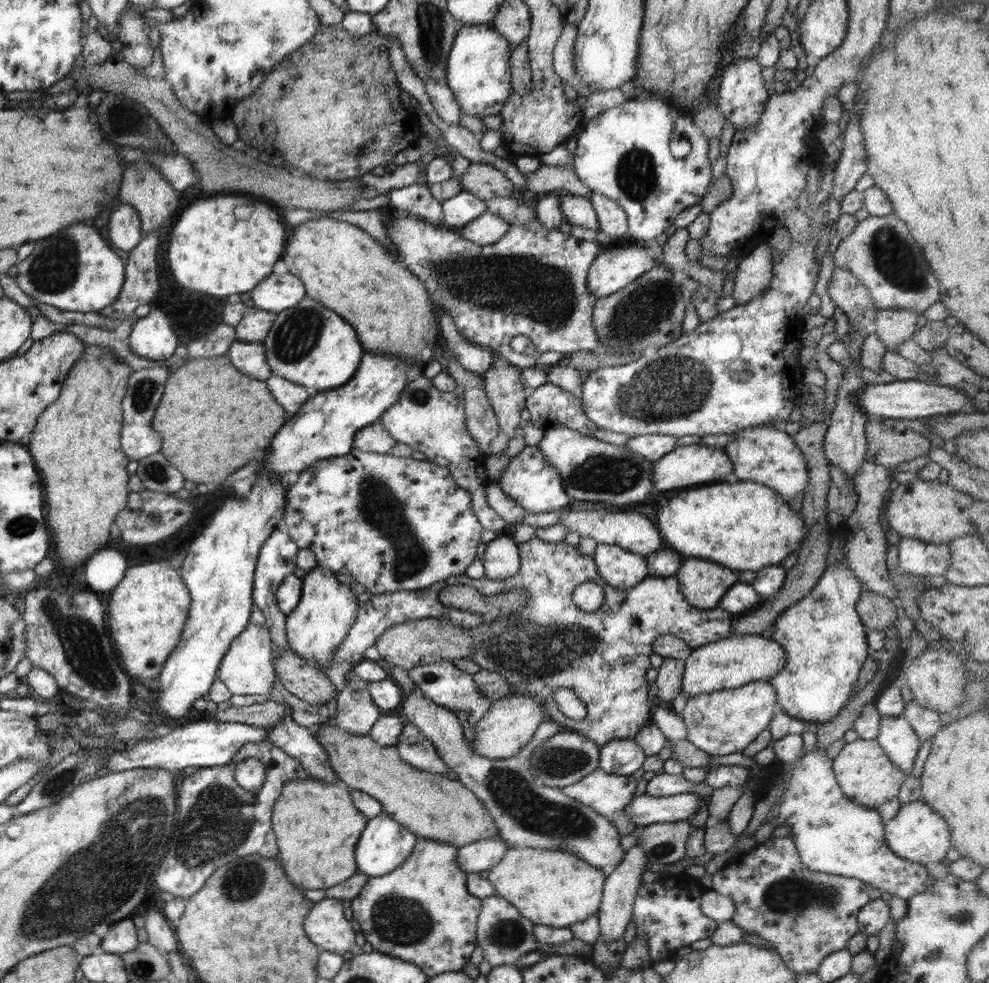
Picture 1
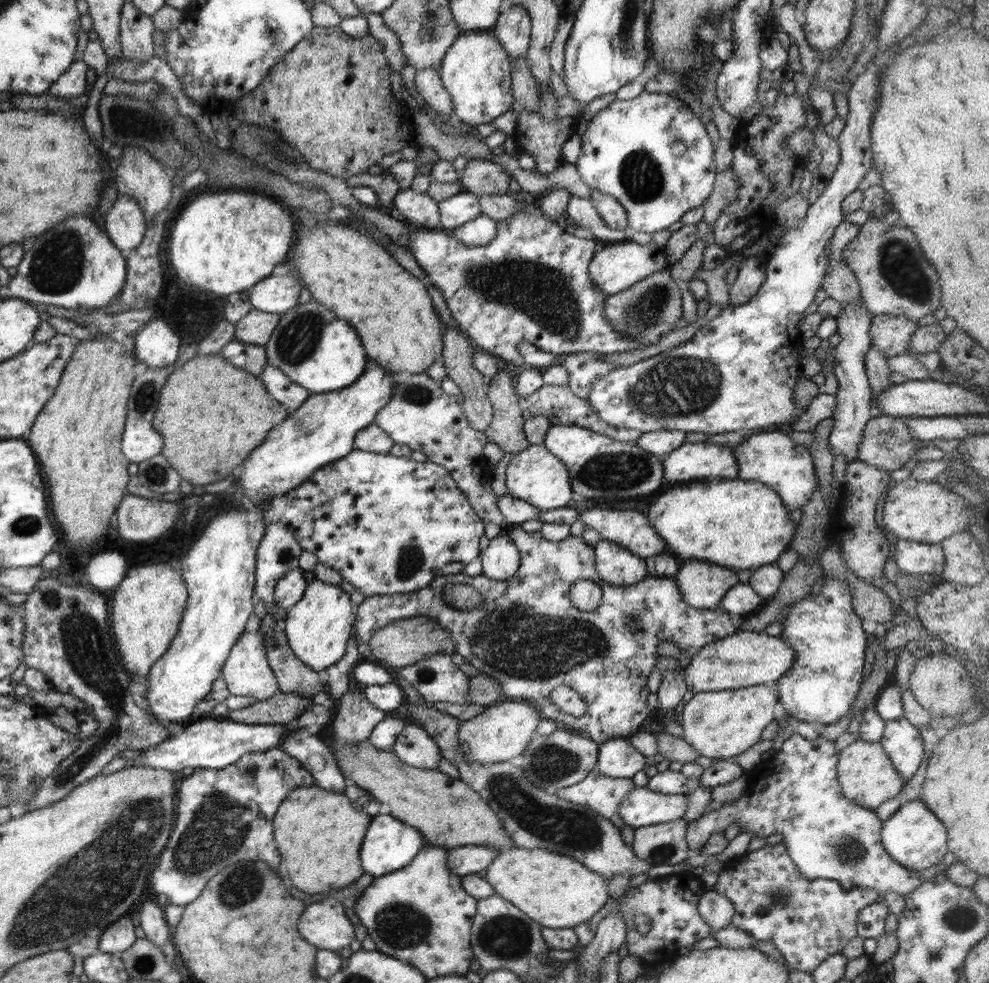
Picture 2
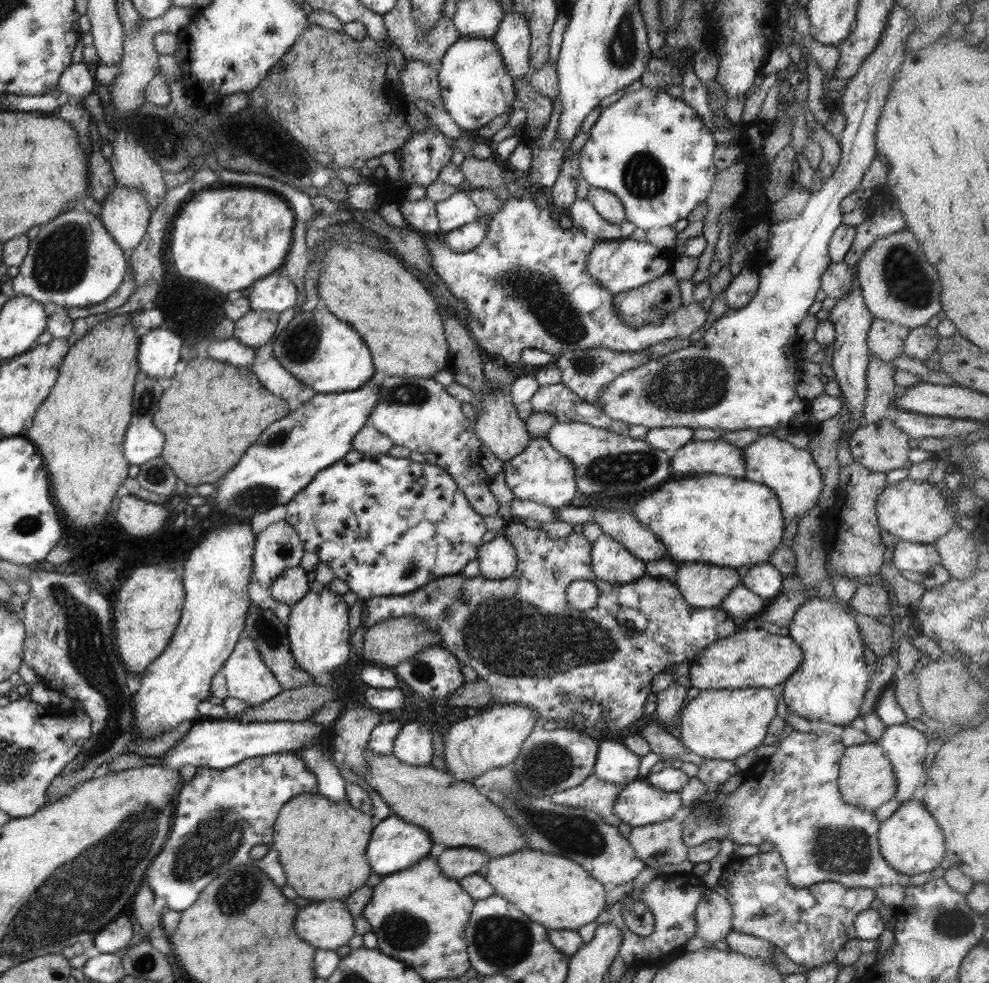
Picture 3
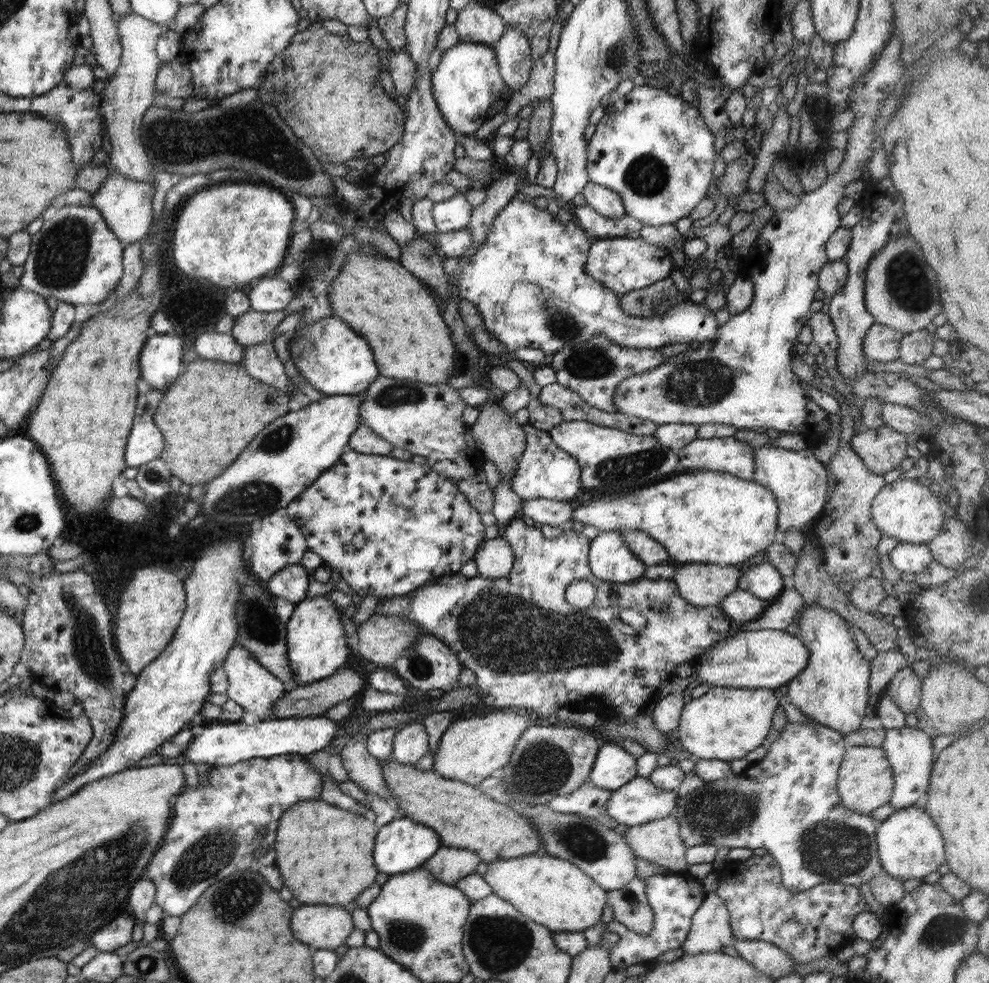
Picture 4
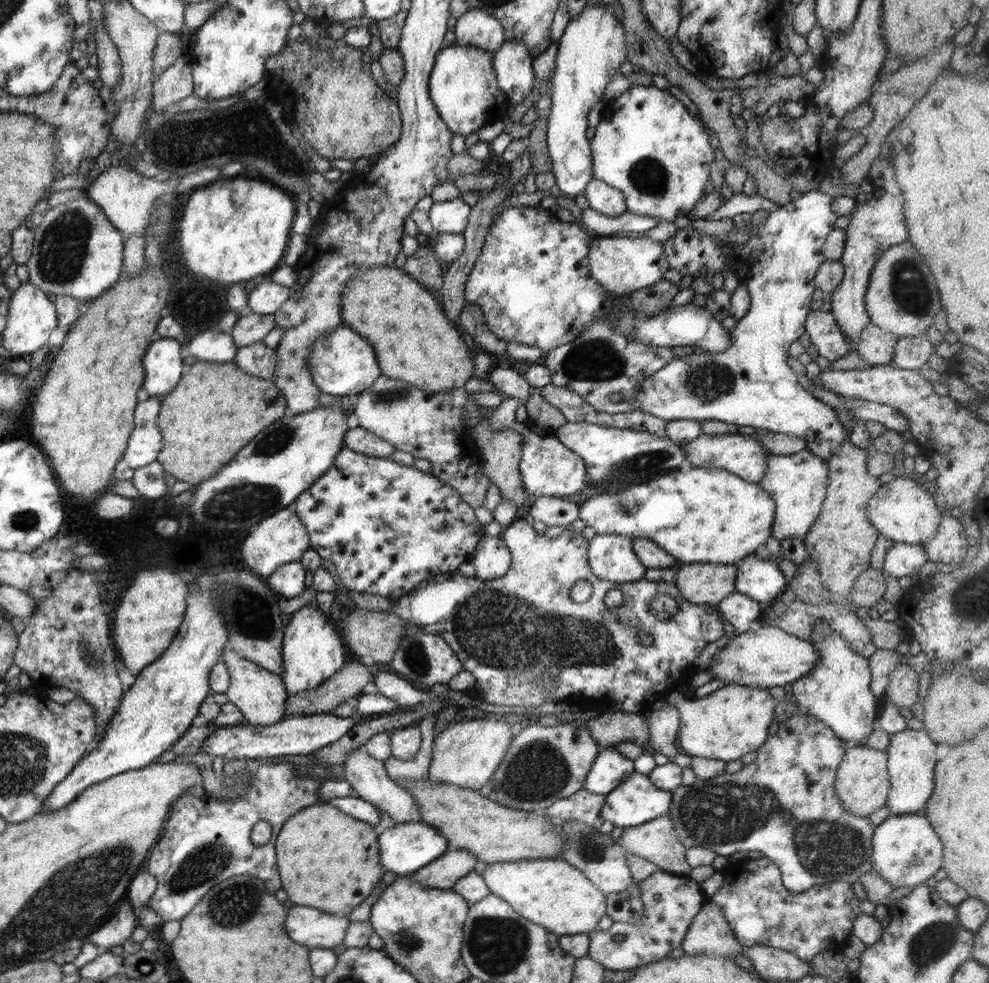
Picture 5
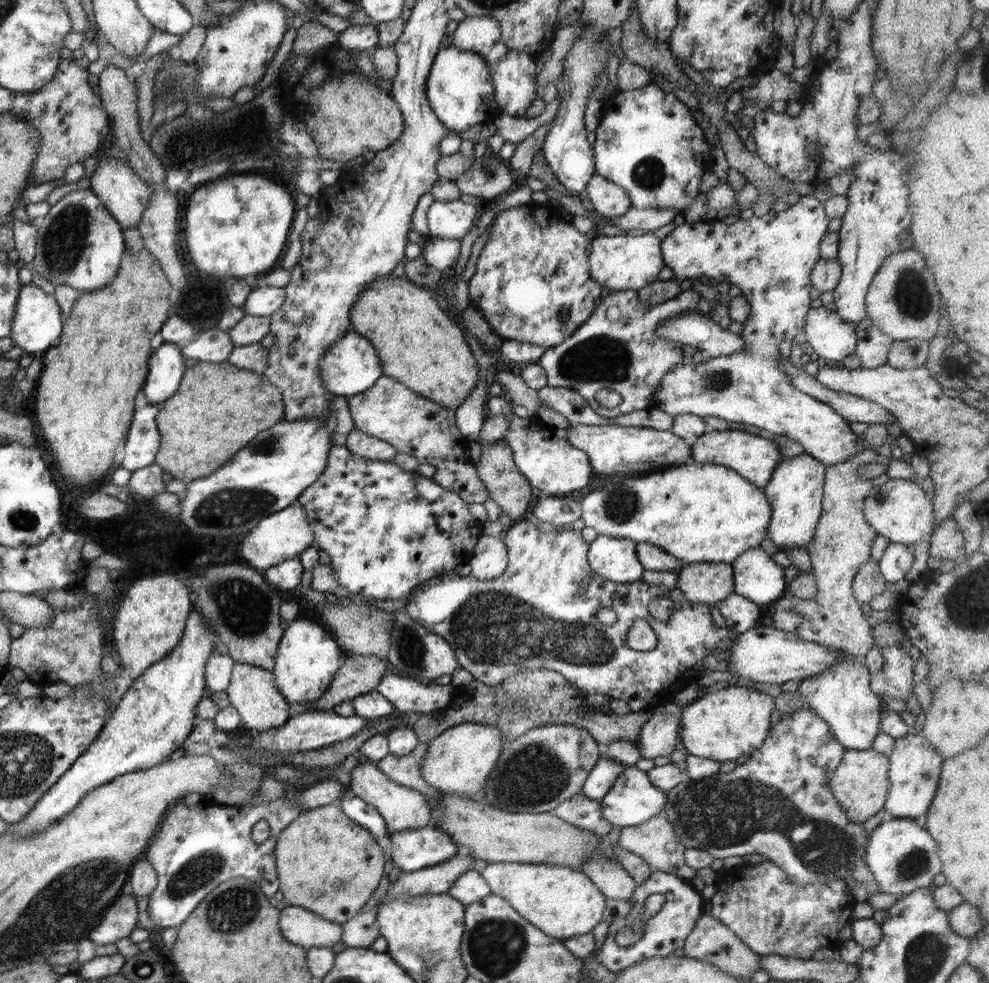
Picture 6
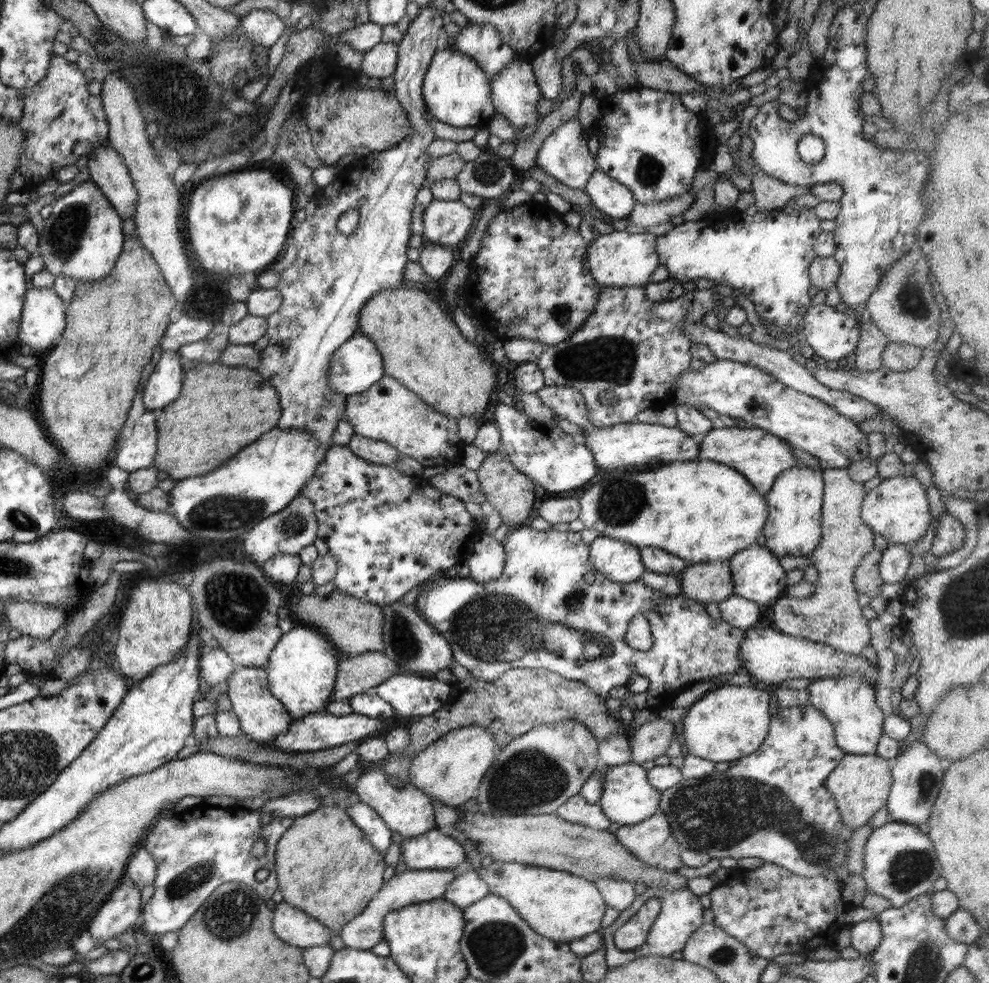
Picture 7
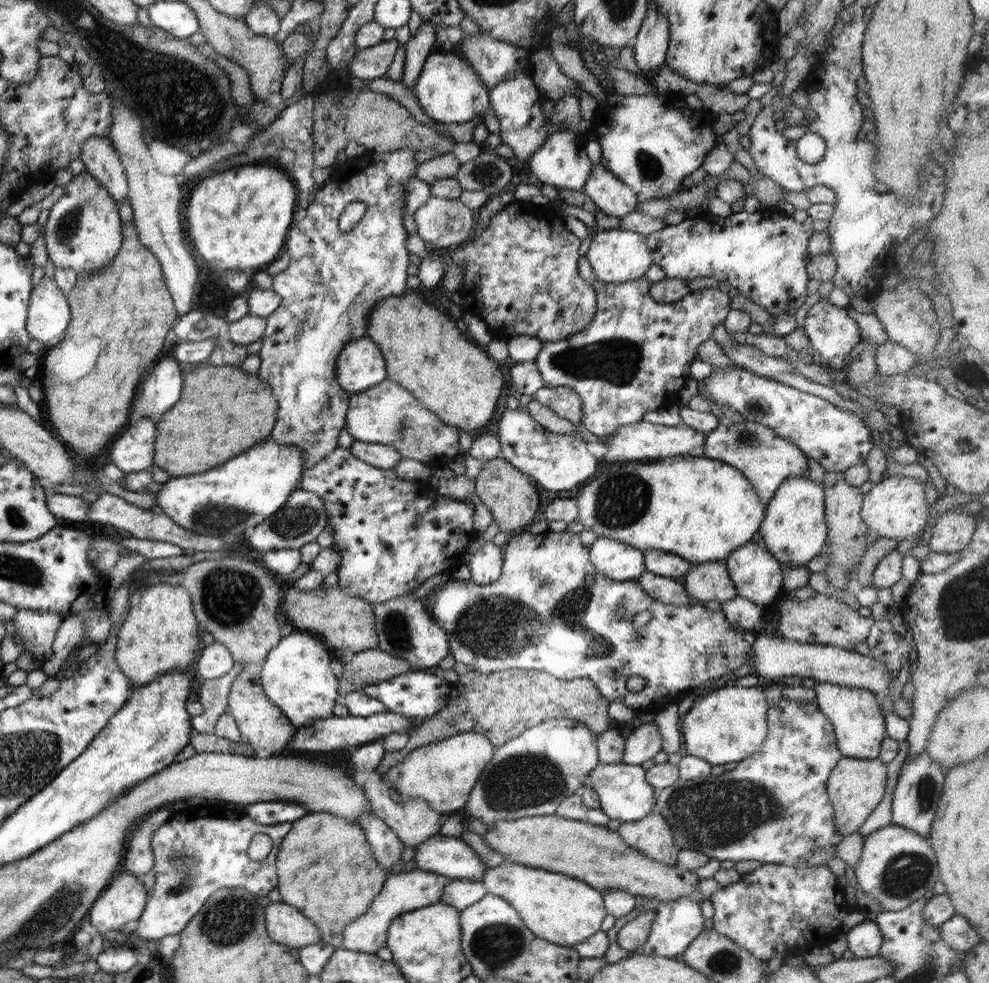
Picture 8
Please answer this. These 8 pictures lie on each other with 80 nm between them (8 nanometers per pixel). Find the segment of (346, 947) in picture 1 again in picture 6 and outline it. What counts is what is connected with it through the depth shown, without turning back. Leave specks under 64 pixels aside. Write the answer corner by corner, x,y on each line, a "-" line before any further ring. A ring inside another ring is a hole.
288,906
280,912
280,930
286,940
304,948
332,949
343,933
342,924
298,906

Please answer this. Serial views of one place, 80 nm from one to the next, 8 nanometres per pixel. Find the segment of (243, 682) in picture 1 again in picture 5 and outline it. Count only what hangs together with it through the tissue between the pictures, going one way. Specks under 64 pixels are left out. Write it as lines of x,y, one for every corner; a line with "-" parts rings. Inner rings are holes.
228,646
223,650
221,660
226,663
230,675
230,686
225,692
226,696
240,709
245,720
247,718
250,720
250,725
276,724
286,717
284,707
289,694
281,676
272,674
258,664
251,663
250,660
243,659

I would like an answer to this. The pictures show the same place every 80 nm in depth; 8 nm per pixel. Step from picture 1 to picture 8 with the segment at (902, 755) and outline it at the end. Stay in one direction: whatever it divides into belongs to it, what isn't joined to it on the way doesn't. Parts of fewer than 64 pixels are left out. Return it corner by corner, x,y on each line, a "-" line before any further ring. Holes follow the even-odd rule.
926,752
906,759
900,767
897,785
893,791
891,804
892,825
909,828
920,836
928,838
942,794
945,776
946,769

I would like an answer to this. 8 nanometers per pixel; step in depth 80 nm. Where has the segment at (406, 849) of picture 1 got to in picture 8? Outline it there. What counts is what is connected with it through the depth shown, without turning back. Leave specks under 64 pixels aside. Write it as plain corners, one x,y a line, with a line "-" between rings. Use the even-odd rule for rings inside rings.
438,834
423,840
415,847
416,852
413,860
418,869
447,876
450,880
470,879
473,881
481,881
483,872
488,868
482,862
482,859
478,857
474,849
465,843
462,838

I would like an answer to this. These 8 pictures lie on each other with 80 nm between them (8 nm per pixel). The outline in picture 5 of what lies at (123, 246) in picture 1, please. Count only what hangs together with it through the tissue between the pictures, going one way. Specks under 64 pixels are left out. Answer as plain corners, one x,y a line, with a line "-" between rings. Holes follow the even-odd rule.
114,163
92,181
86,193
90,200
98,203
103,208
105,215
109,217
124,238
131,234
142,235
149,226
151,210
155,206
155,200
163,195
171,196
175,186
182,178
177,174
171,175
172,177
166,181
158,181
154,177
140,175
124,164

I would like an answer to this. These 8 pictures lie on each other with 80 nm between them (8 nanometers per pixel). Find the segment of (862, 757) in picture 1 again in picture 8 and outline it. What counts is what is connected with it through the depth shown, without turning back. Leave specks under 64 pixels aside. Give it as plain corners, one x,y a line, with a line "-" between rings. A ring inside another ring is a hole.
842,756
832,769
827,780
827,793
835,812
835,825
839,835
856,832
864,821
874,812
886,792
888,776
887,763
880,759
850,758

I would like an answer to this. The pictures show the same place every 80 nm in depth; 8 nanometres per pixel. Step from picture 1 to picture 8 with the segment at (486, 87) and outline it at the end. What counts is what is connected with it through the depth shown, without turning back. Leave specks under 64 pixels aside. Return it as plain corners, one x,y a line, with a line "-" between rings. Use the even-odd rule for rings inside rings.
454,51
430,54
419,74
414,93
418,104
432,120
449,125
464,124
484,116
491,108
488,91
480,75
459,52

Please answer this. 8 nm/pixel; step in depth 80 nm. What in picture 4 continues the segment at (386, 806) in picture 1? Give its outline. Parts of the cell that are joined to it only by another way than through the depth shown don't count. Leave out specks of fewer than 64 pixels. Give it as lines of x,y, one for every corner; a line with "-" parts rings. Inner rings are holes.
393,758
379,761
383,780
405,817
430,827
439,836
442,845
476,852
486,863
528,856
530,853
545,854
537,830
527,817
492,800
478,786
440,776
433,770
420,770

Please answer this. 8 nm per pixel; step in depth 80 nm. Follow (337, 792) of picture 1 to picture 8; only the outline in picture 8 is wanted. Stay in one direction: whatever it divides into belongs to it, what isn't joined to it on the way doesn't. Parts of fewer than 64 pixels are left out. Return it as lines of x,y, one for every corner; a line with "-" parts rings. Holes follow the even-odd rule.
324,811
308,812
292,823
292,828
279,844
275,865
278,866
276,890
280,890
282,902
298,908
304,916
312,918
314,924
322,930
324,943
334,949
342,947
346,925
367,912
388,877
385,868
374,858
374,851
368,844
363,828
341,816

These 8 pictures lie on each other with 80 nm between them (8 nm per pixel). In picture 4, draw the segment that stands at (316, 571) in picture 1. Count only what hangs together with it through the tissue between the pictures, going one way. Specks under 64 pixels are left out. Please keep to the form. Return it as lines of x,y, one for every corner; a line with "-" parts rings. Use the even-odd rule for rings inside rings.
326,595
307,597
294,605
293,613
285,623
287,628
287,655
289,663
295,674
297,686
310,684
335,672
338,672
346,664
350,654
351,641
344,633
344,626
340,621
342,609
328,600

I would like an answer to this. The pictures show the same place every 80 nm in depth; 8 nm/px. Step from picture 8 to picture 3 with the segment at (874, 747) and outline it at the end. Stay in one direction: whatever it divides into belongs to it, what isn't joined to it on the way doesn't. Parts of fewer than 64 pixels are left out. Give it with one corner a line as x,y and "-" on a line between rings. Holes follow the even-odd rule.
807,600
796,610
791,623
787,626
789,637
802,648
802,662
796,672
785,680
783,687
784,702
790,713
809,721
820,720
836,726
849,726
858,716
862,701
869,688
871,665
866,662
863,650
862,632
854,615
848,612
846,604
833,600

